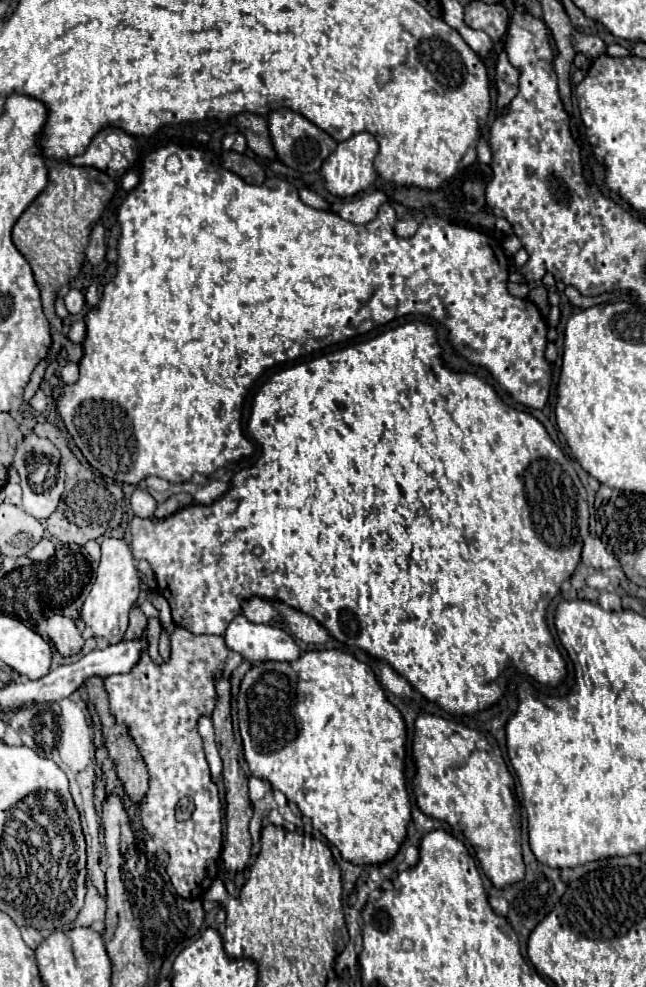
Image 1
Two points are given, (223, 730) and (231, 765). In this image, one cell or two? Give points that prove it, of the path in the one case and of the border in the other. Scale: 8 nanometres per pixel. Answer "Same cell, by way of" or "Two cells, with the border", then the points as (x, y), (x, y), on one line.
Same cell, by way of (233, 748)

